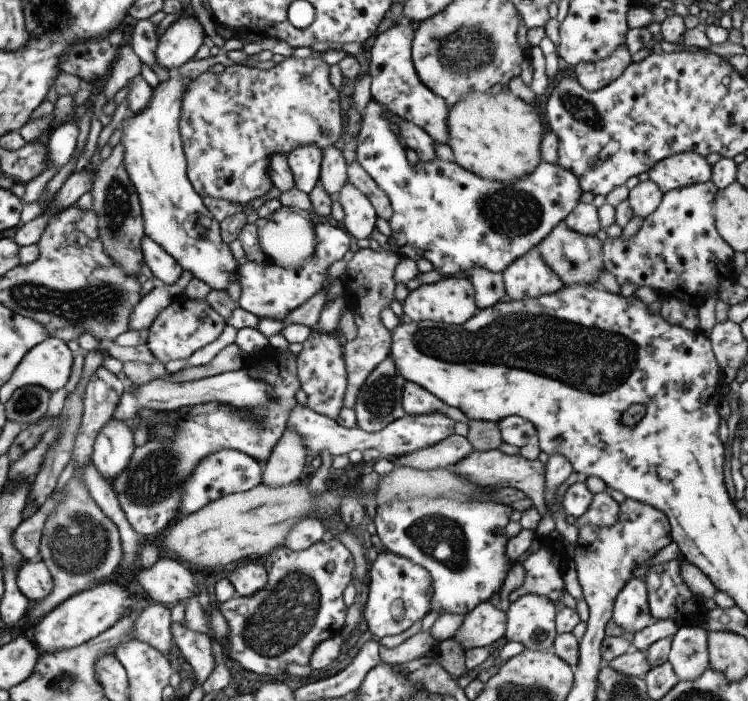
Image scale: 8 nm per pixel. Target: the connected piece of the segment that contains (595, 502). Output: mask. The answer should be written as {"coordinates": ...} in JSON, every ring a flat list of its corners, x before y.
{"coordinates":[[604,491,593,495,590,508,578,517,574,526,577,528,582,528,582,526,604,528,604,526,614,526,618,522,618,518,620,518,618,502]]}

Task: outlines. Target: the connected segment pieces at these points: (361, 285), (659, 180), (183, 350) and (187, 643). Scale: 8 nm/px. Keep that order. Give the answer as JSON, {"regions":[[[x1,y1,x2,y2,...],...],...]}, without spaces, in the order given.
{"regions":[[[363,248,354,253,353,258,346,264,345,273,339,278,345,287,342,297,348,309,353,313,358,329,354,340,343,341,343,356,348,379,343,400,343,406,346,408,353,408,364,380,390,354,392,334,384,326,380,314,394,300,394,292,396,292,394,271,401,259,396,253,384,250,384,248,380,250]],[[682,152,654,164,648,171,649,180,656,182,662,192,704,184,711,180,712,165,698,152]],[[176,298,164,308,148,329,148,341,145,344,157,361,167,366,170,360,184,360,192,356,196,350,214,342,226,328,224,318,218,314,204,299]],[[172,622,171,628,173,642,192,666,196,682,202,685,216,667,211,638,206,633,188,630,183,622]]]}

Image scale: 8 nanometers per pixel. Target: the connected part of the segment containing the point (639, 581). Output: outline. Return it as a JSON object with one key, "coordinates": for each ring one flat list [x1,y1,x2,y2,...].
{"coordinates":[[641,573,633,576,613,604,612,620,626,632,636,635,655,623,647,601,646,582]]}

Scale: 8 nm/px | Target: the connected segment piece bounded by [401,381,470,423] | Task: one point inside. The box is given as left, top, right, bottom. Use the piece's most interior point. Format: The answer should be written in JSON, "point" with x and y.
{"point":[416,400]}

